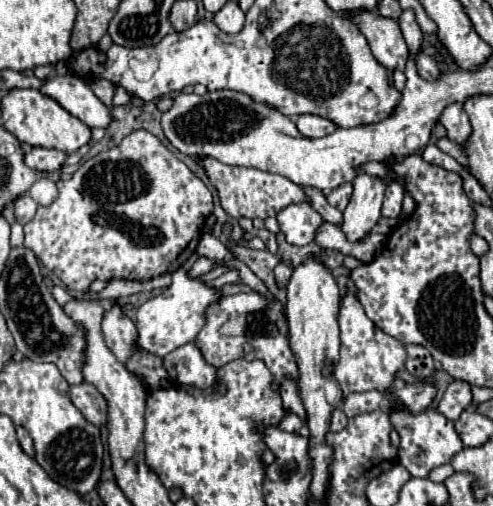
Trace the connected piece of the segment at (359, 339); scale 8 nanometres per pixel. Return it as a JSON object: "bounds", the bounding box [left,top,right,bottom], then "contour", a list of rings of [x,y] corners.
{"bounds":[333,294,405,394],"contour":[[[347,294],[339,310],[341,326],[341,358],[333,370],[333,378],[341,384],[343,394],[367,392],[367,390],[387,390],[399,370],[405,368],[405,346],[393,336],[379,330],[365,314],[363,306],[353,294]]]}

